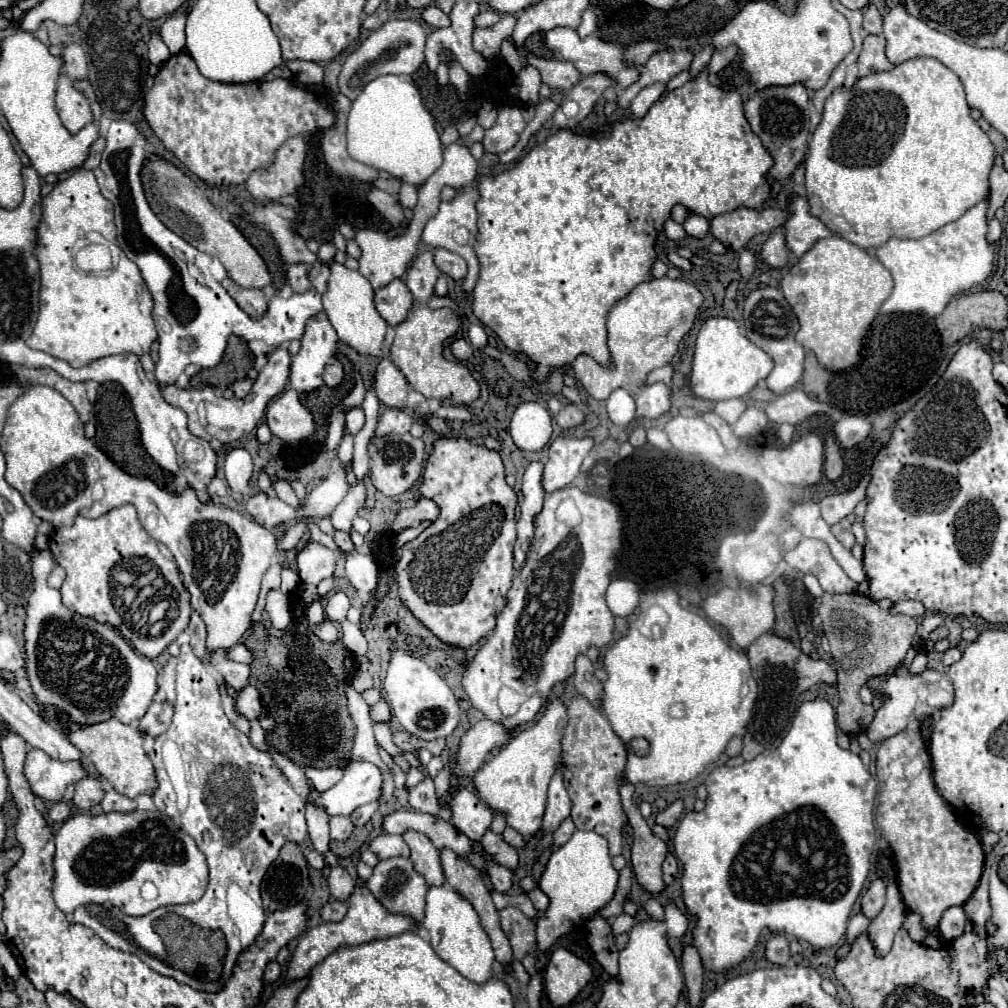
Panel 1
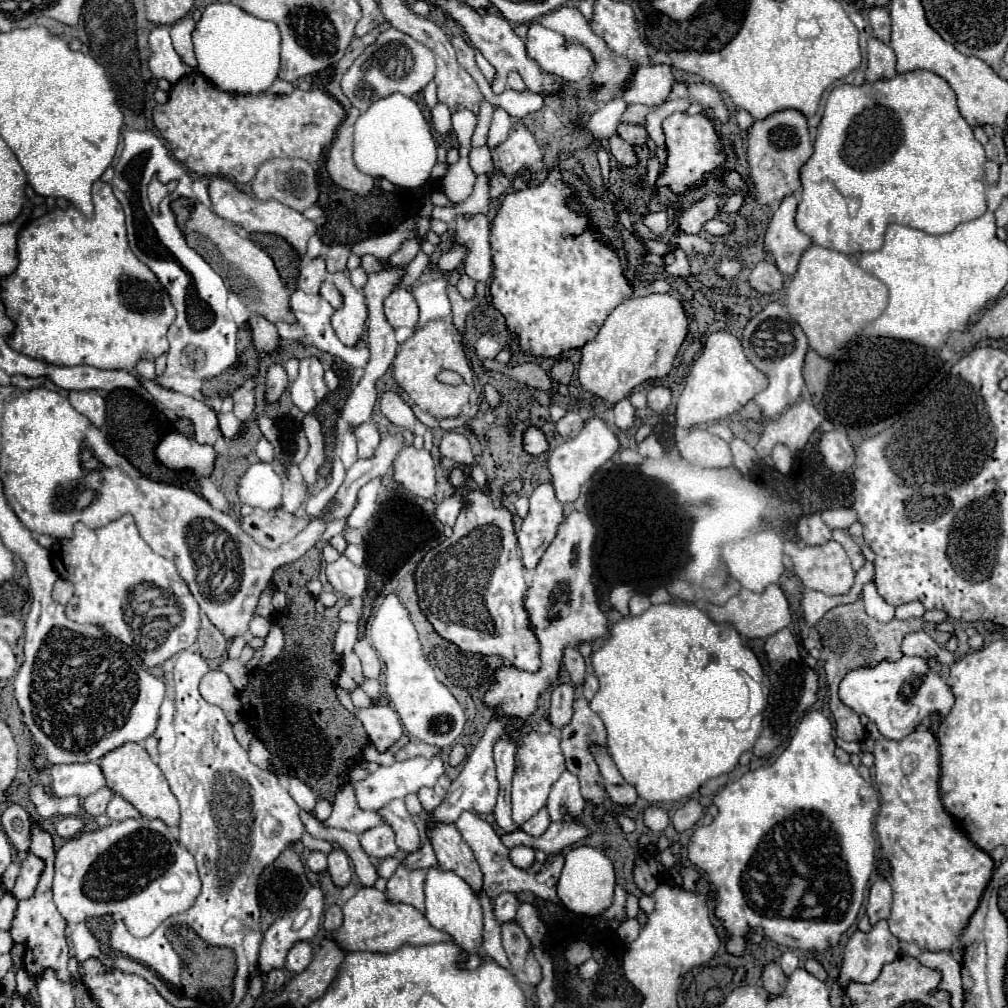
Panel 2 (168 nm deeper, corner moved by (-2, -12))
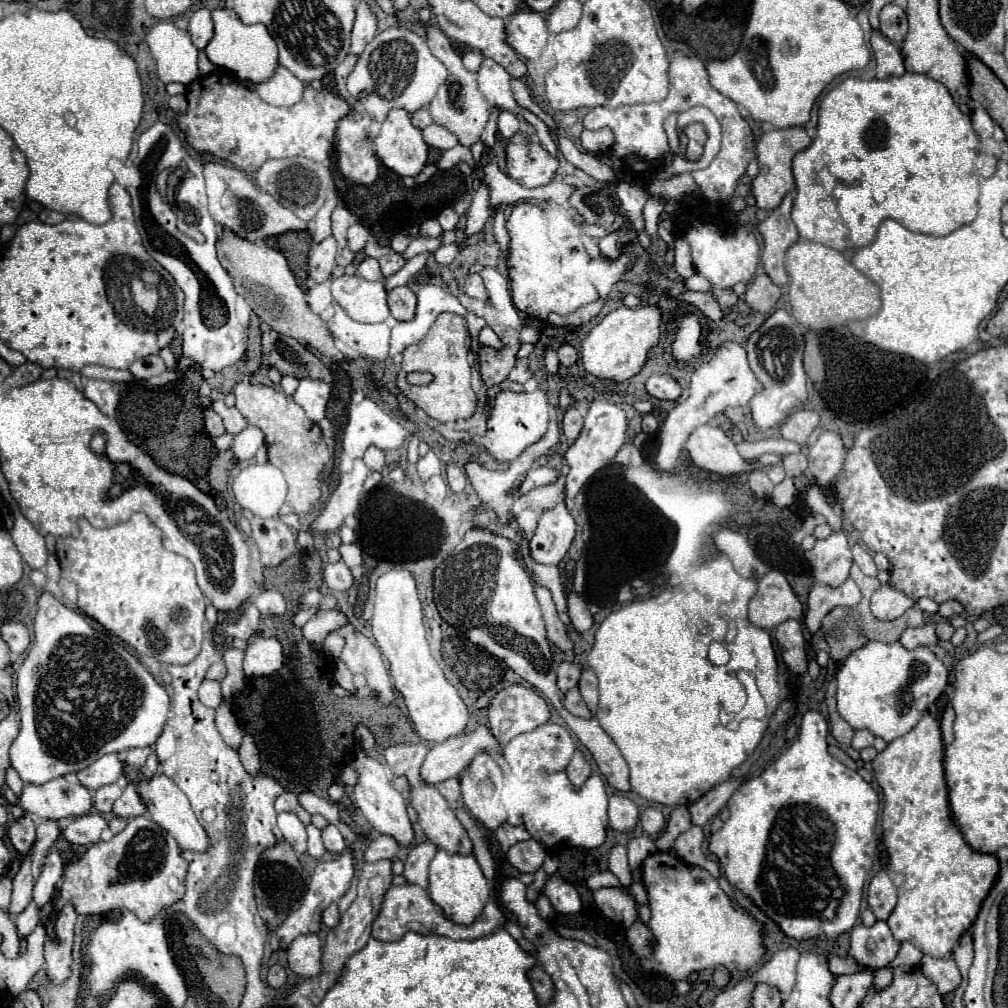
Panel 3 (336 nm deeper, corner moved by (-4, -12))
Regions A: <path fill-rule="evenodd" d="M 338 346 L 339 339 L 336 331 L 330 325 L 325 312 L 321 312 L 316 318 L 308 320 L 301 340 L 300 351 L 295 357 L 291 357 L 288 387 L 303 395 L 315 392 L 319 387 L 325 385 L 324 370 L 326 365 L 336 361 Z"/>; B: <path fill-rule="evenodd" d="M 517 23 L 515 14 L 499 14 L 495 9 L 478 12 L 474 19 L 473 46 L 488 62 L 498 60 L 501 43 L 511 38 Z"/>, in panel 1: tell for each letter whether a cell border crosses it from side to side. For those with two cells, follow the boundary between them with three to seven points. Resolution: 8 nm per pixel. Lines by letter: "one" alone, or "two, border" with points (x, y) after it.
A: one
B: two, border (502, 15), (489, 27), (475, 28)

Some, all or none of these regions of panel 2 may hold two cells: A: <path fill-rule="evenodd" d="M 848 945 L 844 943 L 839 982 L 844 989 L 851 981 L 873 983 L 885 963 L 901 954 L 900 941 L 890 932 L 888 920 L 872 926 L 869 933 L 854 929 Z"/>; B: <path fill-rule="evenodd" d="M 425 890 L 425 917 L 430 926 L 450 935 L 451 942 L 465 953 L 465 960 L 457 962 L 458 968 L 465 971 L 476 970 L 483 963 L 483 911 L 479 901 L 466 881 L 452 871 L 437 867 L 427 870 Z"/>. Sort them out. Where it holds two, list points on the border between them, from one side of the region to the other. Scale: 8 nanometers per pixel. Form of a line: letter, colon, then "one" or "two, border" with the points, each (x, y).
A: one
B: one

